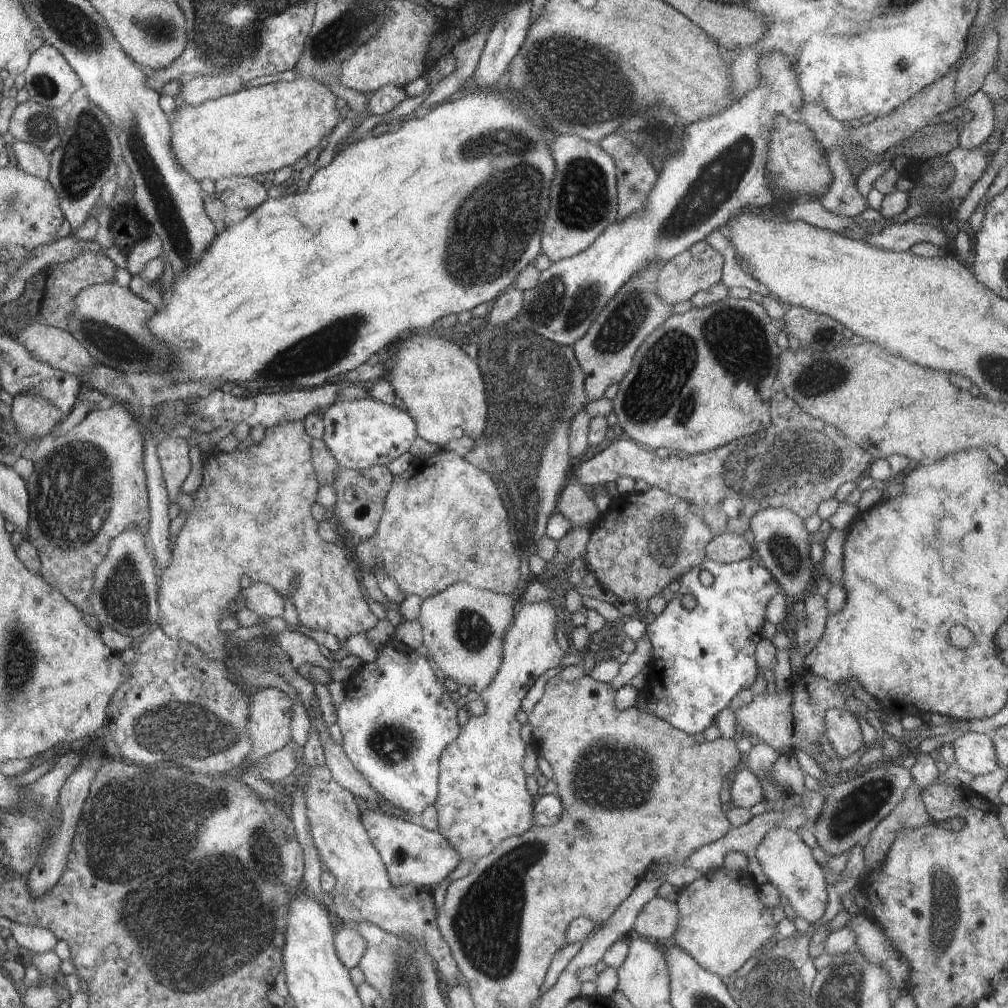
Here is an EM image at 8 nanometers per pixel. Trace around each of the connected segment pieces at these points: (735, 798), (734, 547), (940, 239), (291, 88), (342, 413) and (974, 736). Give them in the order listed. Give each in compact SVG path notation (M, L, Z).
M740 766L736 773L735 780L729 784L731 788L731 805L750 809L763 800L761 786L757 776L745 766Z
M721 534L714 537L705 548L707 558L719 563L735 563L750 559L753 553L743 536Z
M914 220L902 224L888 224L879 233L872 233L864 240L873 247L900 253L909 251L916 243L929 242L938 248L946 242L943 228L921 225Z
M309 77L295 79L293 81L279 81L277 83L269 83L267 85L260 85L258 87L246 87L235 93L222 95L217 99L205 100L197 105L184 103L176 107L172 114L168 114L169 127L171 130L171 146L177 156L177 161L188 171L188 174L194 178L195 181L204 180L218 180L224 177L250 177L256 174L266 174L266 172L276 172L284 167L292 167L300 158L306 156L312 148L316 148L320 141L332 133L334 127L342 120L346 113L335 108L336 97L324 85L318 81L310 79Z
M372 396L355 401L338 400L338 402L323 410L322 413L325 428L322 440L328 447L328 450L331 451L332 456L344 469L361 471L376 465L390 467L392 462L399 456L402 456L406 451L409 452L412 442L417 437L416 423L406 410L401 411L394 405L390 406L377 401Z
M964 733L953 741L953 747L955 765L974 777L999 768L993 740L986 733Z

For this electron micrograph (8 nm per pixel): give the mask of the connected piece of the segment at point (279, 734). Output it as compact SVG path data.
M272 687L255 690L250 694L248 704L251 710L248 732L253 744L253 749L247 756L242 771L248 771L256 761L259 761L270 753L281 751L286 745L293 742L291 722L295 704L285 692Z

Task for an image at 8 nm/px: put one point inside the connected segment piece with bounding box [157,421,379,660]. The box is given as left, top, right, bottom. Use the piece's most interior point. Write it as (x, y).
(250, 516)

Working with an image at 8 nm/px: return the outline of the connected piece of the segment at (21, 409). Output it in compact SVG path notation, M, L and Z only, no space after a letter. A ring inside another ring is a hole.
M39 394L16 395L10 407L17 429L29 441L34 441L36 436L42 438L48 433L54 433L54 426L65 419L56 405L50 404Z

